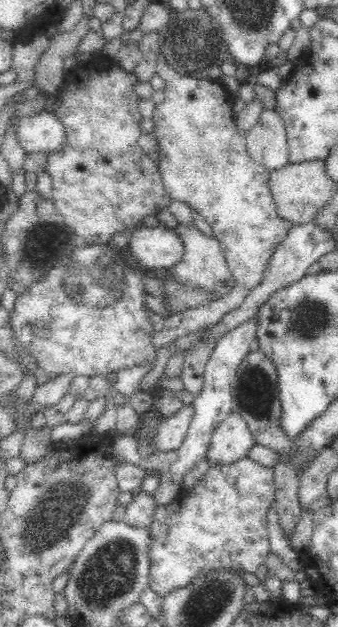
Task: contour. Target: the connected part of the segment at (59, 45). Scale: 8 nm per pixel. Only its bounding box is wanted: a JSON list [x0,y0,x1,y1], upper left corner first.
[32,17,89,94]

